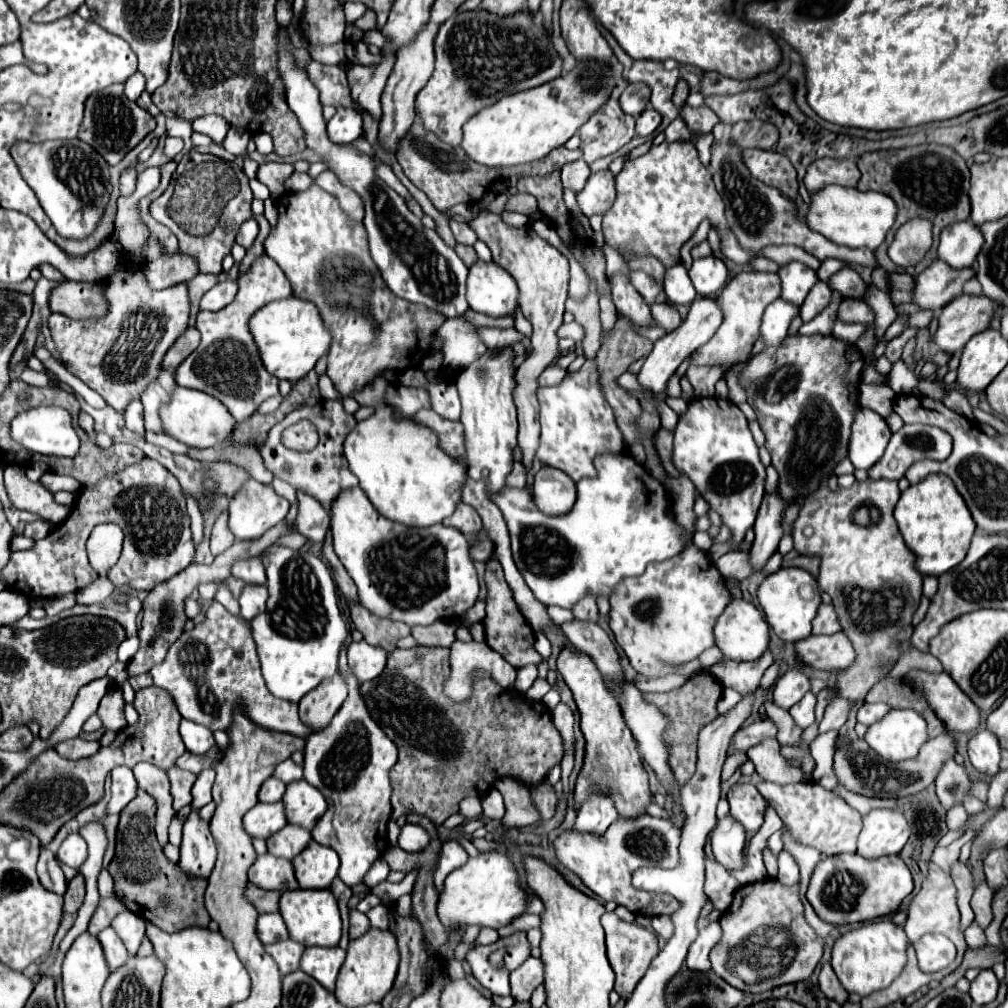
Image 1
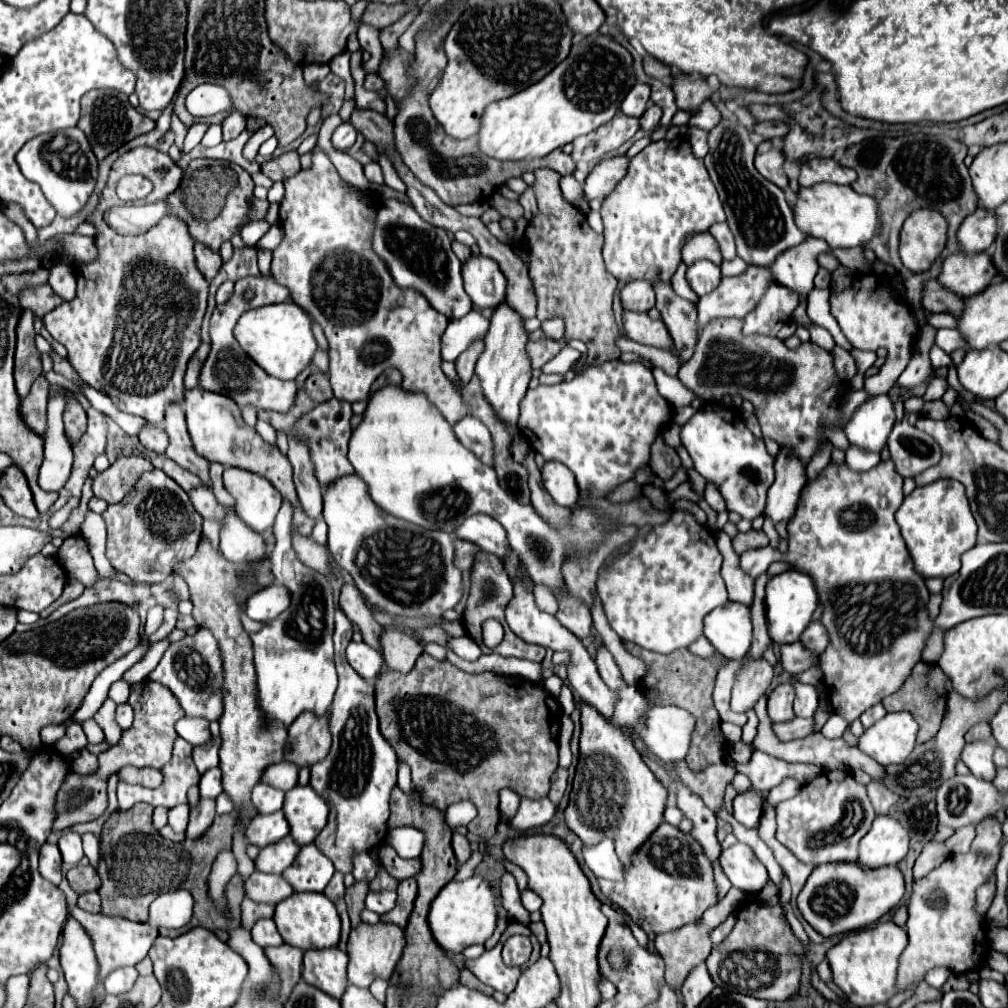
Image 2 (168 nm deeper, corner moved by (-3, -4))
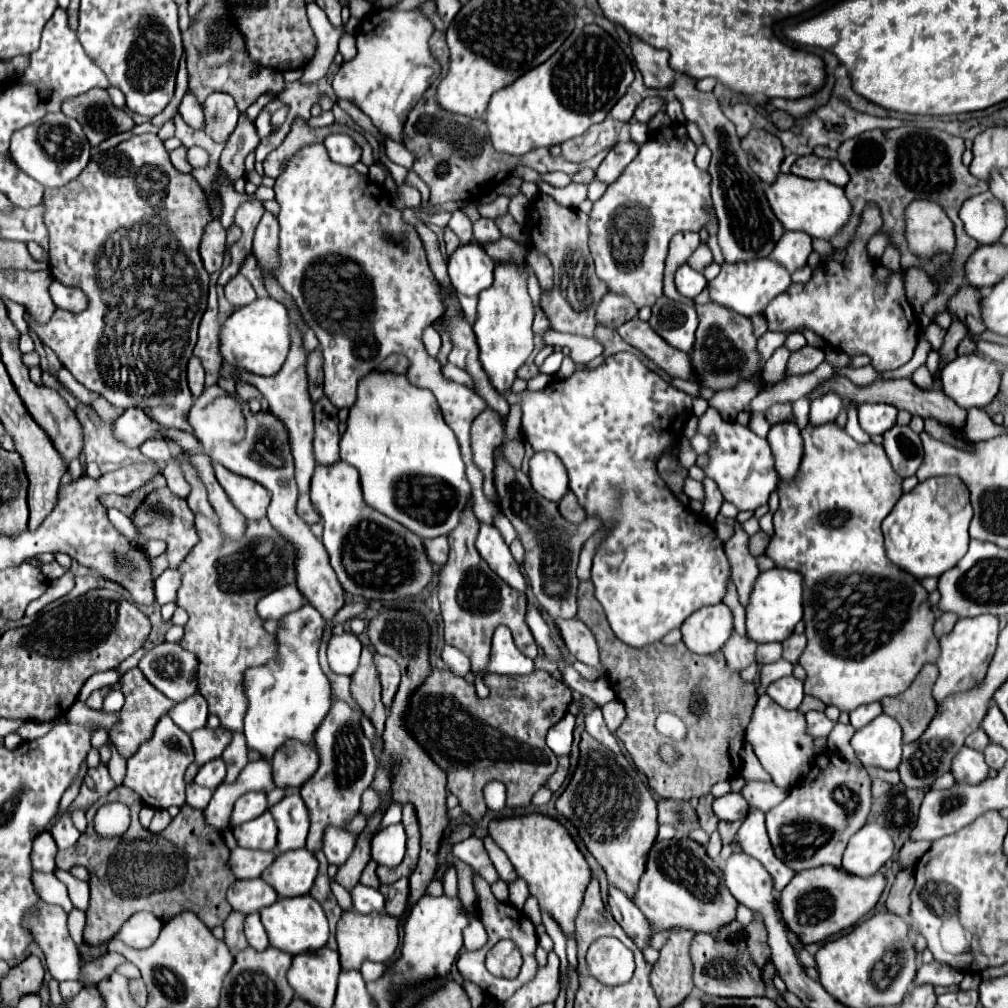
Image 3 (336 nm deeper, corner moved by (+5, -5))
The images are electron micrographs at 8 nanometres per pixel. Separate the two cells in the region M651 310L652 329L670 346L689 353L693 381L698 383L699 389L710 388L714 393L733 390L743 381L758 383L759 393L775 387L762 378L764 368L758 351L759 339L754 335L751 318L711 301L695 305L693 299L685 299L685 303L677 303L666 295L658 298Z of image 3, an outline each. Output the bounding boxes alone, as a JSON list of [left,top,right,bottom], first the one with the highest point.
[[649,295,699,353],[685,299,775,393]]

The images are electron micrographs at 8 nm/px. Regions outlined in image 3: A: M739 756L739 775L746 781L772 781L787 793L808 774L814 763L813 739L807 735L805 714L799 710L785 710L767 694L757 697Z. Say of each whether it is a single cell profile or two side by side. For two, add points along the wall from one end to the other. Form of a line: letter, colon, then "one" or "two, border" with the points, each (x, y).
A: two, border (745, 741), (749, 743), (759, 764), (771, 780)

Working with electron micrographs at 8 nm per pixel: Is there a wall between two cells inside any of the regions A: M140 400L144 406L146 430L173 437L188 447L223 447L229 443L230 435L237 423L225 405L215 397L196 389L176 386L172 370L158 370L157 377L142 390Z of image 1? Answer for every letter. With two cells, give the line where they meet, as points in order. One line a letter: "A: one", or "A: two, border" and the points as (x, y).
A: two, border (176, 386), (170, 391), (169, 396), (157, 410), (163, 432)

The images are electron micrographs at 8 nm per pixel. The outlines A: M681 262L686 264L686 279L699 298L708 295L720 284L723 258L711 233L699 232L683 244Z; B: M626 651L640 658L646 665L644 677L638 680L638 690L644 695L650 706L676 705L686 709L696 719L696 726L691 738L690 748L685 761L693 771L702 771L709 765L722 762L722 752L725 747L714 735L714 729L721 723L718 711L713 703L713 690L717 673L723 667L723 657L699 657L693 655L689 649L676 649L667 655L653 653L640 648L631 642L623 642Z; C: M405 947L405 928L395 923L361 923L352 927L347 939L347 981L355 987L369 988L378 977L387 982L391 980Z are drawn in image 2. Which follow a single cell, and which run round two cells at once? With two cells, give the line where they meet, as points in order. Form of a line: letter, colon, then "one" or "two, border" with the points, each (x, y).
A: two, border (687, 266), (698, 259), (707, 259), (719, 266)
B: one
C: one

